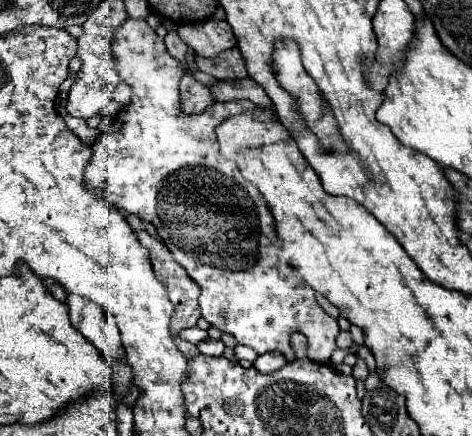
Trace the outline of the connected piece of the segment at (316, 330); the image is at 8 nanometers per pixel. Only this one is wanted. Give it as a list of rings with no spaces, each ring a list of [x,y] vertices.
[[[126,17],[126,23],[114,31],[110,55],[118,59],[118,75],[130,85],[132,99],[118,111],[110,129],[92,145],[92,157],[84,169],[86,191],[100,189],[100,199],[126,213],[136,213],[142,221],[156,227],[162,243],[170,249],[174,259],[200,285],[200,311],[210,325],[234,335],[240,345],[252,347],[258,355],[278,351],[288,361],[296,359],[290,347],[290,337],[298,331],[308,339],[308,357],[316,363],[326,363],[336,349],[336,335],[340,333],[336,319],[324,313],[316,303],[314,289],[286,263],[288,251],[280,247],[274,217],[258,189],[252,187],[252,183],[242,177],[238,165],[232,159],[226,159],[218,149],[214,133],[218,123],[230,115],[252,111],[256,105],[250,101],[214,103],[200,115],[182,115],[178,83],[184,73],[176,59],[166,51],[164,39],[154,33],[146,19]]]

